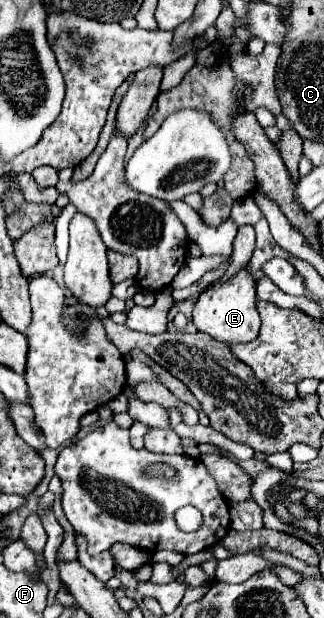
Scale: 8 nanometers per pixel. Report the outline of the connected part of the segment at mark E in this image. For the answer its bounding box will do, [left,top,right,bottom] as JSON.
[192,268,260,344]

